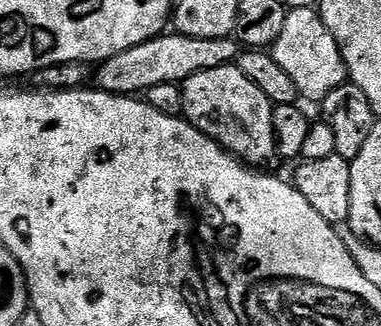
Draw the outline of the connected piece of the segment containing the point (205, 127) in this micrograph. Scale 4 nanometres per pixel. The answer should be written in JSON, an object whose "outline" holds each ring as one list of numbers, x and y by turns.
{"outline":[[237,65,220,69,204,69,181,84,184,93,182,115,200,133,212,137,230,155,241,159,251,169,266,169,273,159,279,158,276,133,272,129,272,113,275,104,260,93,257,85,252,85]]}

